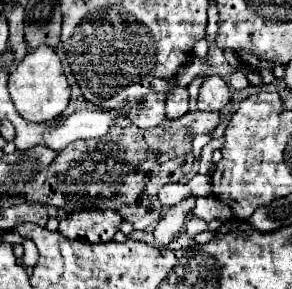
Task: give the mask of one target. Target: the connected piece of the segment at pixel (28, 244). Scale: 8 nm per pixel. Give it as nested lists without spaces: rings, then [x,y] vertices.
[[[24,238],[22,248],[24,248],[24,256],[22,256],[24,266],[34,266],[34,264],[38,262],[38,250],[36,250],[36,244],[34,244],[30,238]]]

